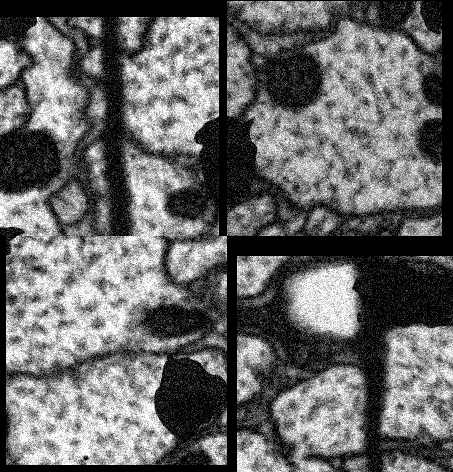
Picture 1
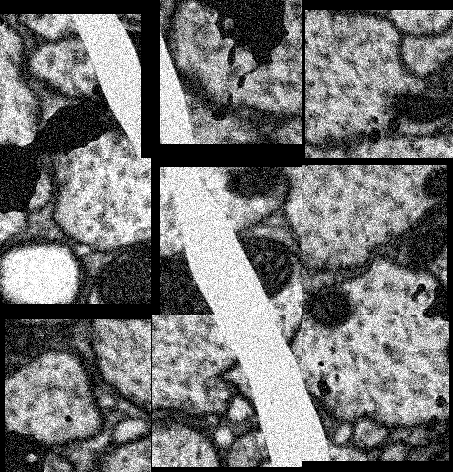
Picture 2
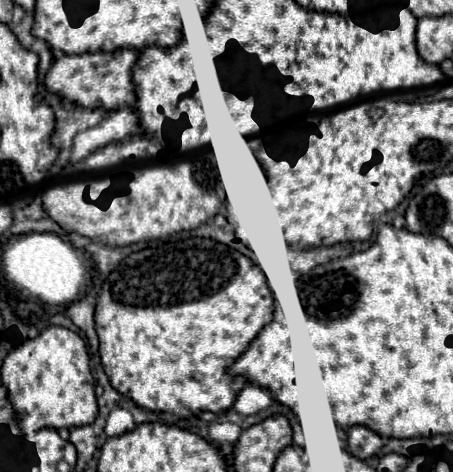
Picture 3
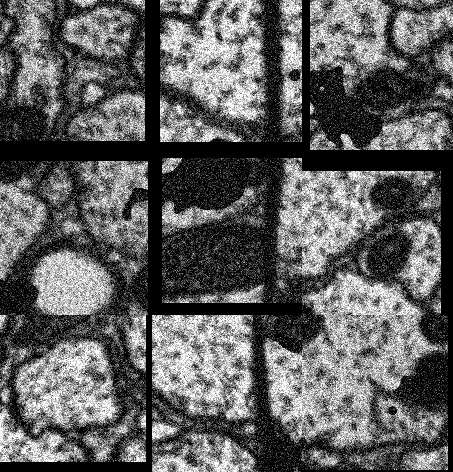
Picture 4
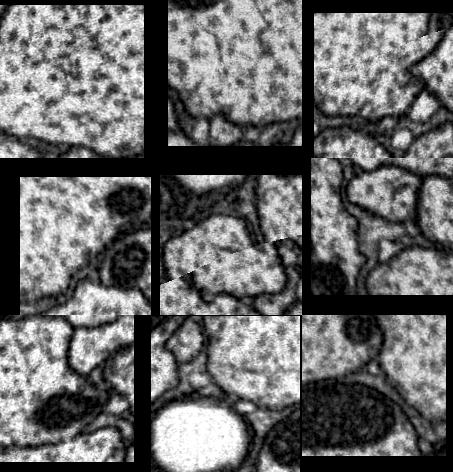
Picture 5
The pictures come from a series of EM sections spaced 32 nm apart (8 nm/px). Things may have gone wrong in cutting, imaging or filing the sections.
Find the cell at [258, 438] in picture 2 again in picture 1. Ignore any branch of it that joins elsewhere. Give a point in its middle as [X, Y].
[238, 228]

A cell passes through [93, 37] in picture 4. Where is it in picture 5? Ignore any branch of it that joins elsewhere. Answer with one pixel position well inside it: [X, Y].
[391, 194]

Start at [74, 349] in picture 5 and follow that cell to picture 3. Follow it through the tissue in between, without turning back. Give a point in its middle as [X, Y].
[437, 37]

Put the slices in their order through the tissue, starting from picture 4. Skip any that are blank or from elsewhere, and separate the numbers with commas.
4, 5, 2, 1, 3

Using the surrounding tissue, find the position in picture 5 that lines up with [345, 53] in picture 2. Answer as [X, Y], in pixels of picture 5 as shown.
[7, 361]

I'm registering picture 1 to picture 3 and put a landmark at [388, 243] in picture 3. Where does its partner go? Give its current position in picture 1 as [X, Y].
[348, 33]

